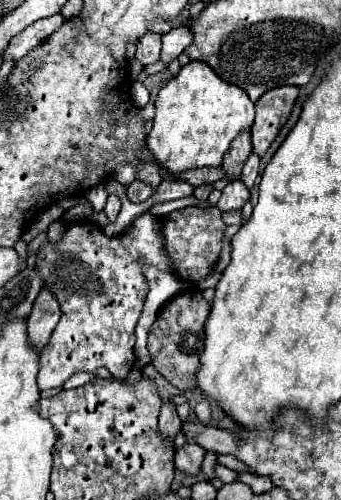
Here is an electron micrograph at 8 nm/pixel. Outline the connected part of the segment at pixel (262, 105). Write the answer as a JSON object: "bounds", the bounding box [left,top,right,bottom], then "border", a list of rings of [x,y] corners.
{"bounds":[252,85,300,155],"border":[[[284,85],[266,91],[256,101],[256,119],[252,125],[252,145],[256,155],[264,155],[276,135],[280,133],[282,125],[288,121],[292,107],[298,99],[300,89],[294,85]]]}

